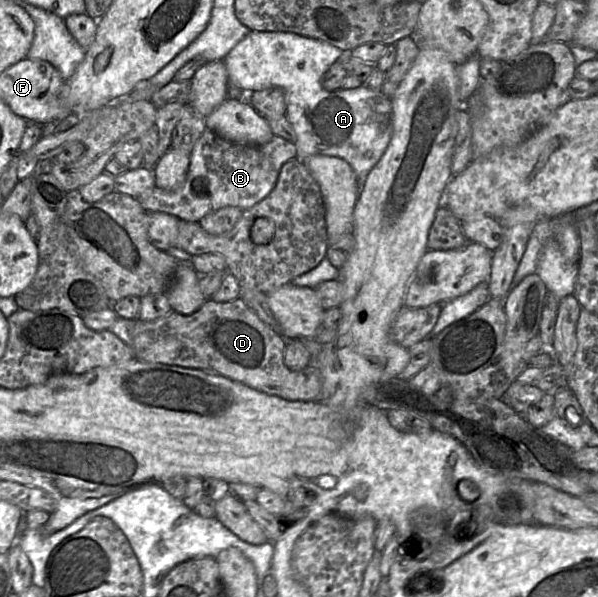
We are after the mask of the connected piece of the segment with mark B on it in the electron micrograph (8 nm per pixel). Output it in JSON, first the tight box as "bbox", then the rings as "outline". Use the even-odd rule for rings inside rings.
{"bbox":[136,129,297,222],"outline":[[[206,129],[191,153],[185,182],[176,190],[153,187],[136,198],[150,212],[164,212],[180,220],[199,222],[207,214],[226,206],[249,209],[274,189],[282,166],[297,159],[293,142],[279,136],[263,145],[244,145],[228,141]]]}

